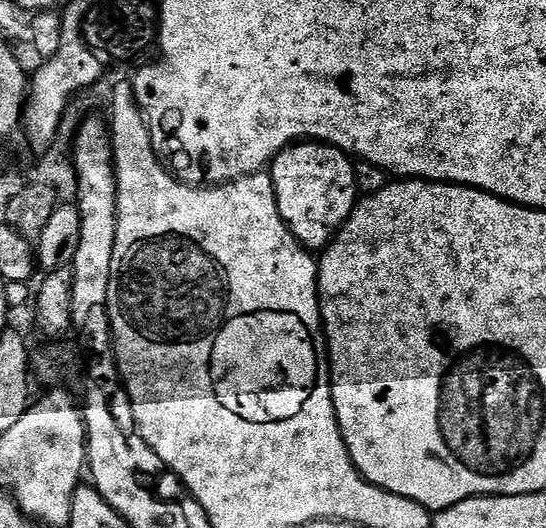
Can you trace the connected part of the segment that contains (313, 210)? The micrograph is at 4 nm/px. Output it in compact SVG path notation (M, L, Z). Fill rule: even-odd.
M297 141L279 151L270 164L270 174L278 213L292 236L309 251L323 252L358 202L353 160L329 143Z

